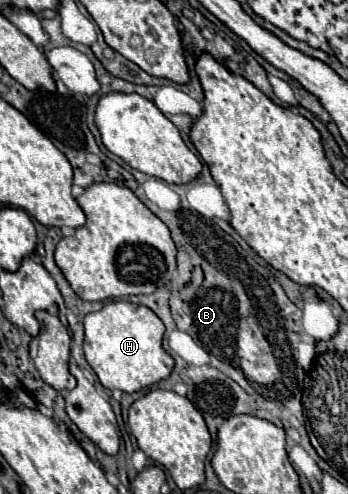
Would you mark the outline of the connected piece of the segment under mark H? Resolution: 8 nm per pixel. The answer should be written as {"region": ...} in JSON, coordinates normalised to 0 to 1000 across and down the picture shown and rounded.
{"region":[[[319,609],[244,642],[244,727],[296,783],[388,796],[480,767],[503,743],[497,723],[468,706],[468,674],[468,650],[428,621],[371,609]]]}

